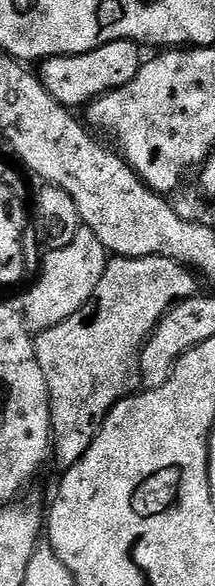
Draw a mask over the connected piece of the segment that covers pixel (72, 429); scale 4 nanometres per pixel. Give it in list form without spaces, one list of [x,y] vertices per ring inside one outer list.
[[[114,257],[107,260],[106,270],[100,279],[100,283],[96,283],[96,291],[92,291],[92,299],[80,311],[76,311],[76,315],[72,315],[68,319],[64,319],[64,323],[56,323],[56,327],[48,327],[41,330],[34,337],[34,350],[36,351],[36,359],[40,363],[40,367],[44,371],[44,379],[48,379],[48,391],[50,392],[50,414],[52,415],[52,457],[56,462],[62,464],[63,470],[71,469],[74,464],[86,454],[88,447],[92,447],[94,436],[98,433],[98,429],[102,426],[102,420],[109,415],[112,407],[123,397],[127,396],[135,388],[134,384],[139,384],[140,377],[140,358],[142,349],[146,342],[150,340],[150,335],[154,329],[162,321],[162,316],[169,309],[174,308],[179,301],[186,301],[189,297],[195,296],[199,292],[199,278],[193,269],[187,269],[178,261],[173,261],[167,257]]]

